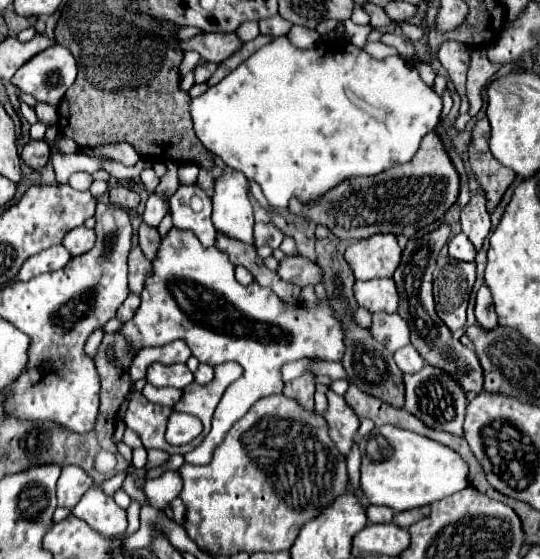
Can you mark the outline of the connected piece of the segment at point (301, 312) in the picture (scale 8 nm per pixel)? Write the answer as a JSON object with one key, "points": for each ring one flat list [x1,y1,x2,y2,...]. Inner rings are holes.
{"points":[[171,229,161,239,141,293,141,305,121,331,137,351,141,347,183,339,199,363,219,365,235,361,245,369,243,377,231,383,223,393,205,441,185,455,185,461,193,465,207,465,213,459,213,451,221,445,225,433,255,401,283,391,279,373,283,363,305,357,341,361,345,351,341,323,329,305,317,309,305,309,301,305,289,307,267,287,257,283,249,287,241,285,235,279,235,265,229,261,229,255,215,247,203,247,187,229]]}

